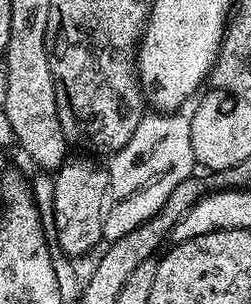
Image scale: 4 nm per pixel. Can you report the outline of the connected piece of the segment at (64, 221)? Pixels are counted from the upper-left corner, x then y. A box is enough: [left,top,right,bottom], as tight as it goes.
[54,156,109,258]

